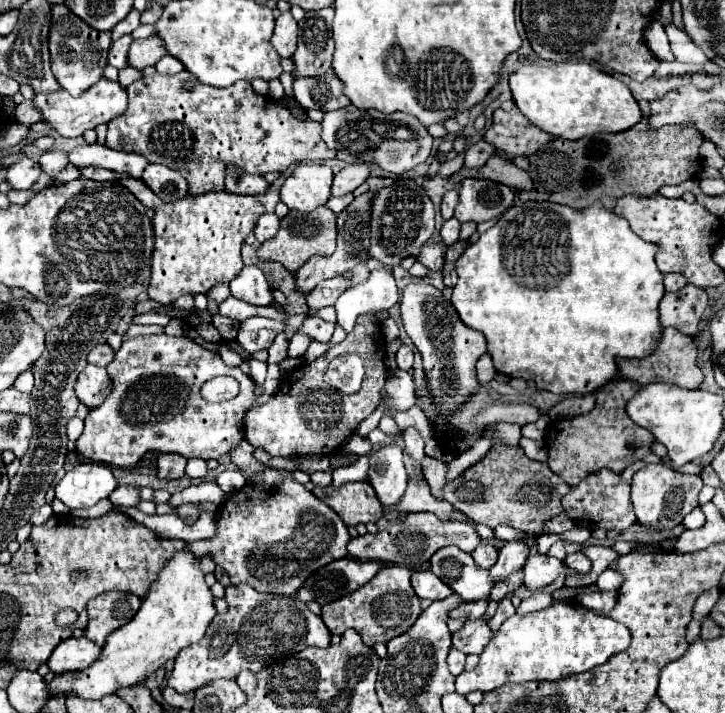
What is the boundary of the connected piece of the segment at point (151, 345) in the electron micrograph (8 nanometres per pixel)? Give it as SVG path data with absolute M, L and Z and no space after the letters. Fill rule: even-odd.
M167 334L127 338L115 354L115 362L107 366L107 374L113 380L113 390L99 408L89 412L89 416L85 418L85 430L77 440L77 452L93 462L133 468L147 452L173 452L185 458L209 460L221 458L245 438L243 416L257 398L255 382L251 380L251 376L243 374L241 368L227 366L217 352L205 350L191 338L173 338ZM217 376L233 376L241 386L239 396L227 402L205 402L205 398L201 396L201 386Z

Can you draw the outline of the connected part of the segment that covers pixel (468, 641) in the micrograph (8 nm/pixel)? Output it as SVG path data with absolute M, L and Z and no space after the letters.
M483 620L467 622L457 634L453 634L453 648L463 654L481 654L491 640L491 630Z

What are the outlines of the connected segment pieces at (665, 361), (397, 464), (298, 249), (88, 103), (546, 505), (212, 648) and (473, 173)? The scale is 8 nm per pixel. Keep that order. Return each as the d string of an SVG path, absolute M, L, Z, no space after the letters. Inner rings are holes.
M665 328L663 330L663 338L657 346L657 350L641 360L619 360L619 374L623 378L629 378L633 382L639 384L651 384L651 382L667 382L667 384L677 384L681 388L691 388L697 390L703 382L703 372L697 366L697 346L695 340L675 328ZM647 372L649 372L649 380L647 380Z
M397 444L379 448L369 458L369 484L375 488L383 512L395 510L407 488L403 452Z
M319 206L313 212L289 212L281 220L279 234L261 244L257 250L257 258L261 262L279 262L287 272L295 274L311 256L331 256L335 252L335 238L337 238L337 216L327 208Z
M101 78L87 94L75 98L67 94L65 90L59 90L59 94L49 96L35 96L35 106L43 112L43 122L51 124L61 136L65 138L77 138L89 128L97 128L99 124L107 124L113 118L121 116L127 110L127 92L119 86L119 82L111 82L107 78Z
M495 444L491 452L481 462L467 468L461 478L479 484L445 482L443 498L453 504L453 508L461 510L477 524L487 524L489 528L507 524L533 536L543 536L545 524L565 512L561 498L571 490L571 486L567 486L547 464L529 460L519 446L507 444Z
M231 584L225 588L225 600L227 612L217 614L211 620L207 634L197 644L183 648L175 658L175 668L167 678L167 684L173 690L185 694L221 678L235 680L241 670L259 672L299 650L309 646L327 648L331 642L331 632L323 620L293 596L263 594L249 584Z
M493 154L487 160L487 164L483 168L479 168L479 170L461 168L451 180L453 182L461 182L465 178L483 178L483 180L501 182L501 184L513 188L515 192L517 190L521 192L521 190L531 190L533 188L533 180L531 180L531 176L525 170L517 168L513 162L507 162L501 156L497 156L497 154Z

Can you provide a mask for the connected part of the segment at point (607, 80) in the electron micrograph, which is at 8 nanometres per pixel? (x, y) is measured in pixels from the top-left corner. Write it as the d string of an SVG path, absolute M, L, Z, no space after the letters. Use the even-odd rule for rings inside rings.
M565 62L555 66L523 66L509 78L513 100L529 122L553 136L579 140L599 132L625 132L643 116L631 90L615 76L589 62Z

